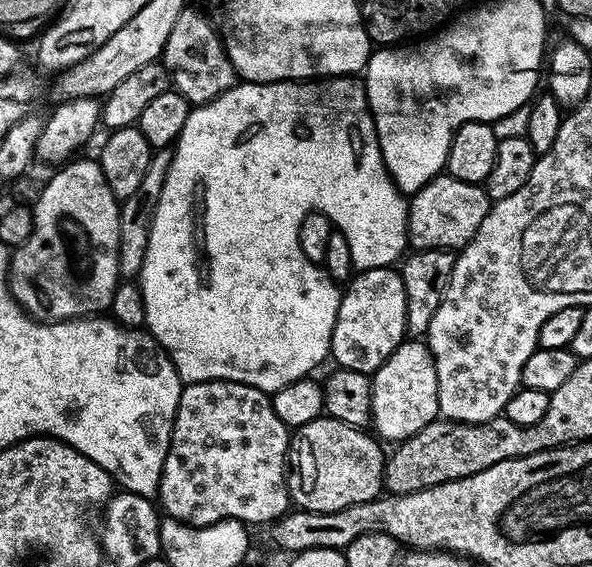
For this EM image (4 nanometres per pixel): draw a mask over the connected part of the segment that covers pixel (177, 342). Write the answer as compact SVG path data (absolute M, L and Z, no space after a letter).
M327 76L322 80L285 82L240 81L211 102L191 109L185 120L185 128L181 128L179 133L179 140L174 143L174 150L175 155L172 153L169 158L166 182L149 232L145 264L137 279L137 285L145 300L147 333L156 338L164 352L170 356L180 379L187 384L240 382L258 390L274 392L308 377L315 372L311 370L317 369L323 361L328 361L333 328L337 324L341 290L340 287L335 287L338 286L336 279L332 278L320 263L309 260L305 252L301 252L299 243L301 220L305 220L305 216L312 212L324 214L332 227L341 231L345 240L349 240L351 264L359 272L386 266L394 267L404 257L409 246L407 240L409 202L400 194L387 169L383 167L383 157L375 135L375 121L371 118L371 109L367 103L366 85L355 76Z

